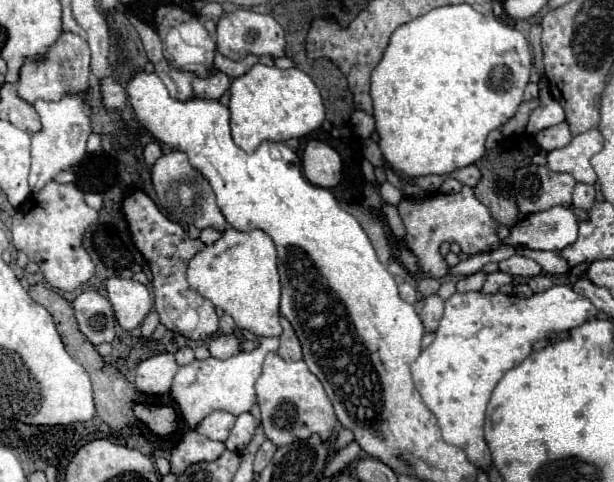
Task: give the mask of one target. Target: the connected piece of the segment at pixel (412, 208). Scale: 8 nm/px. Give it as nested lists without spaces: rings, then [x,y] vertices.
[[[464,186],[458,194],[432,194],[422,200],[402,198],[398,212],[406,228],[406,236],[400,240],[400,244],[416,254],[422,274],[440,276],[440,264],[444,262],[438,248],[442,242],[458,242],[464,254],[478,254],[482,250],[494,250],[500,246],[500,238],[496,236],[498,224],[492,220],[488,208],[474,198],[470,186]]]

